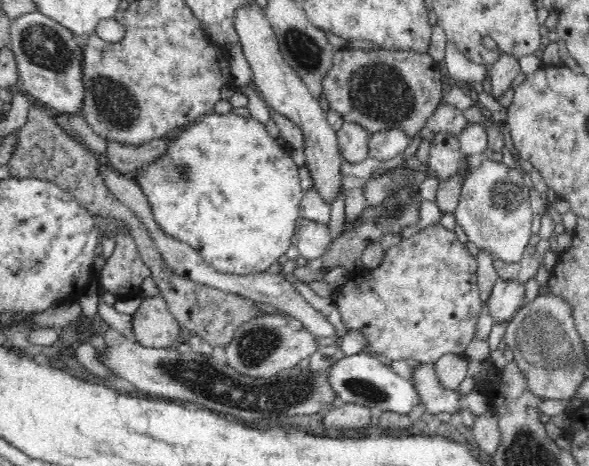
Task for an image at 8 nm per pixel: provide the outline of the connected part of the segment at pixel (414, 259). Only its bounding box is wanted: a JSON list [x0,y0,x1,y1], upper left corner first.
[333,223,482,364]

